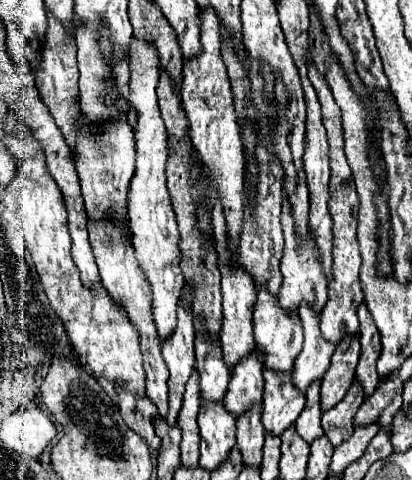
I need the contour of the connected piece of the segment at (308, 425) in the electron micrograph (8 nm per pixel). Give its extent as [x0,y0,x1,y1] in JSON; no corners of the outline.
[295,380,323,444]

